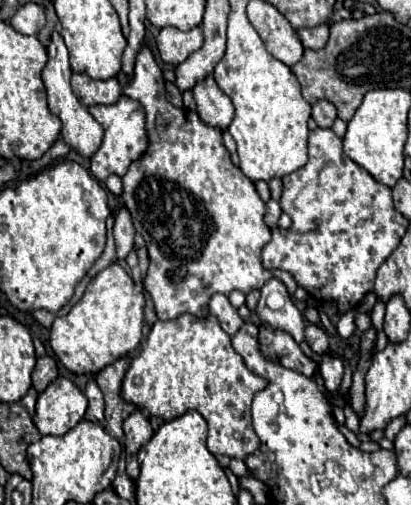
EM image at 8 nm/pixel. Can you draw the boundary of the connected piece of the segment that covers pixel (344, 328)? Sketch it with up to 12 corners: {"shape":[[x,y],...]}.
{"shape":[[355,309],[341,315],[337,333],[349,339],[355,331]]}

